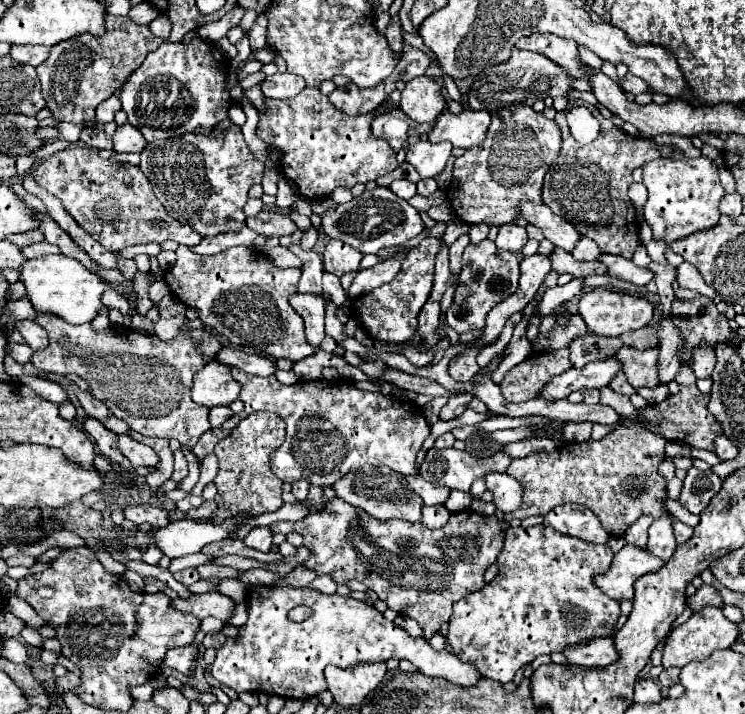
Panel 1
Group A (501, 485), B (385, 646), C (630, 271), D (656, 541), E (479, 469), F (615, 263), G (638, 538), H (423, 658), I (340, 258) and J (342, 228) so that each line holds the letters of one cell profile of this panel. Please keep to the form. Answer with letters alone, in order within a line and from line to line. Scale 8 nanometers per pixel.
A
B H
C F
D
E
G
I
J

